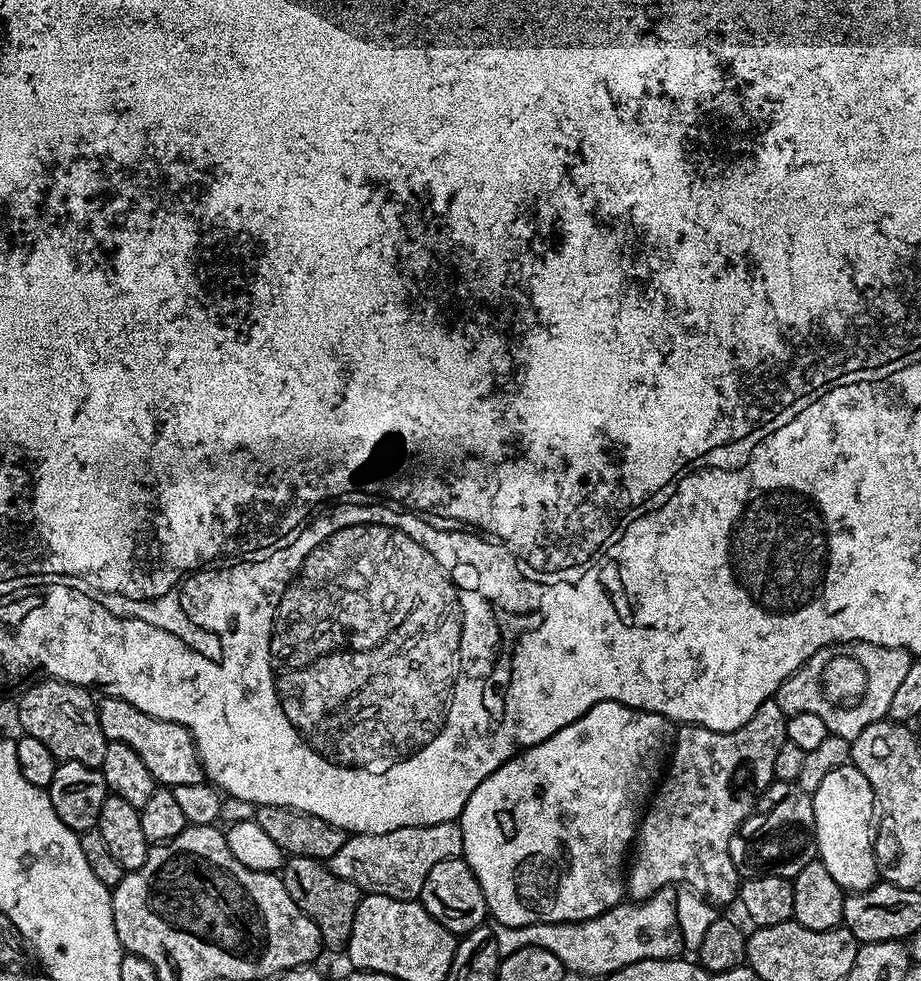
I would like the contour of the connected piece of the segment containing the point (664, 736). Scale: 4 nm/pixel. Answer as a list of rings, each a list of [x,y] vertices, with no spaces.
[[[613,700],[606,702],[598,702],[586,714],[582,714],[574,722],[570,722],[562,730],[558,730],[558,734],[554,734],[550,738],[546,738],[541,744],[536,744],[533,748],[526,748],[523,752],[512,757],[501,768],[494,770],[494,774],[490,774],[482,781],[479,786],[474,790],[474,794],[470,794],[470,798],[466,802],[464,809],[460,811],[458,823],[462,830],[462,846],[464,847],[463,859],[470,866],[470,870],[474,870],[474,878],[478,878],[478,882],[482,886],[482,894],[486,898],[486,906],[488,907],[488,915],[497,925],[500,926],[526,926],[527,924],[550,924],[553,923],[554,916],[552,912],[584,912],[580,914],[588,914],[593,911],[592,904],[600,904],[596,906],[615,906],[625,899],[626,896],[626,876],[622,871],[620,872],[620,863],[625,863],[626,857],[629,855],[630,849],[633,847],[638,825],[642,815],[642,809],[649,803],[650,797],[653,795],[654,789],[657,787],[658,781],[662,776],[662,769],[666,764],[666,753],[671,749],[674,743],[674,724],[673,721],[666,719],[662,714],[654,714],[647,712],[641,708],[631,708],[625,704],[619,704]]]

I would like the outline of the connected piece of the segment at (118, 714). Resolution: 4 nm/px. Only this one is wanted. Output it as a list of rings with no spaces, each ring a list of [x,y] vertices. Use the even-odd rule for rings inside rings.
[[[101,695],[96,700],[98,726],[106,739],[122,742],[146,762],[146,770],[155,778],[157,785],[173,788],[174,786],[194,786],[205,783],[204,768],[200,765],[200,755],[194,738],[181,724],[166,722],[130,706],[117,696]]]

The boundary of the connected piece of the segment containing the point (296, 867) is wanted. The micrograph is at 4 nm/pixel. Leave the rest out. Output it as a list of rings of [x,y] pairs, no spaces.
[[[288,856],[282,865],[282,879],[290,898],[298,902],[298,910],[302,910],[318,926],[321,945],[325,949],[347,949],[350,942],[350,930],[354,930],[354,914],[360,905],[361,890],[354,882],[346,882],[346,878],[338,878],[328,869],[327,863],[314,858]]]

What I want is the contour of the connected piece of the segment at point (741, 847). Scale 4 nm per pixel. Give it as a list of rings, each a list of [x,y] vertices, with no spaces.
[[[773,779],[772,785],[760,795],[756,809],[740,824],[740,828],[730,838],[730,858],[739,870],[741,877],[749,876],[796,876],[802,866],[817,859],[816,823],[812,793],[802,790],[800,785],[791,780]]]

